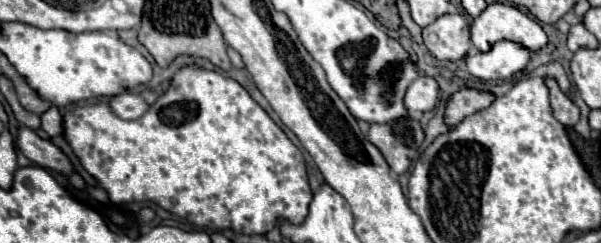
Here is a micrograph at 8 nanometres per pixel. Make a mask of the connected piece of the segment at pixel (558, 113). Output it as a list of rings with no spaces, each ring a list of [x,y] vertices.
[[[548,76],[548,78],[544,78],[544,82],[546,82],[548,90],[550,90],[550,106],[552,106],[552,112],[554,112],[556,120],[566,128],[574,126],[580,120],[578,106],[560,90],[560,86],[558,86],[558,82],[554,78]]]

